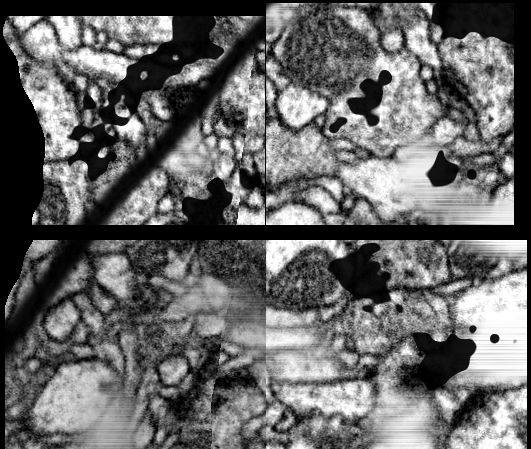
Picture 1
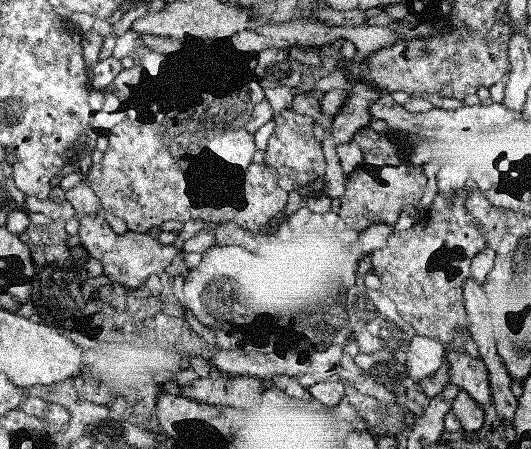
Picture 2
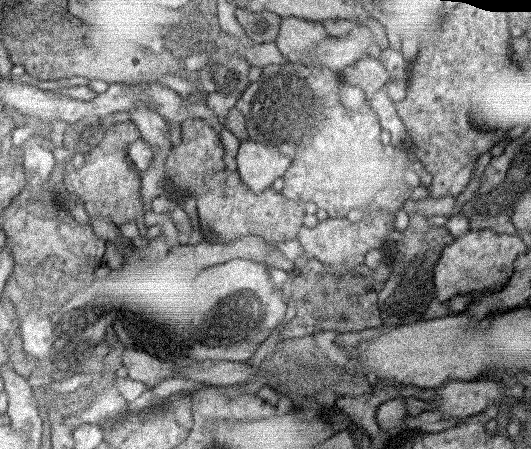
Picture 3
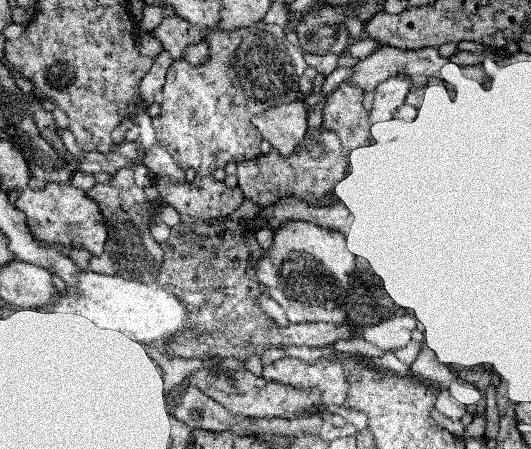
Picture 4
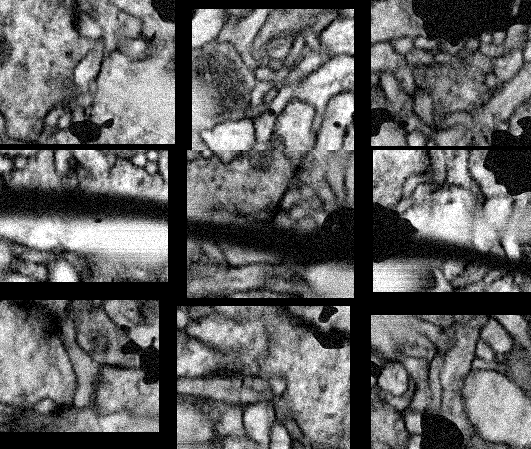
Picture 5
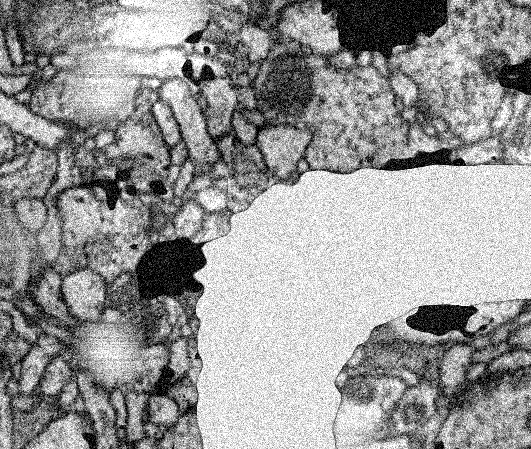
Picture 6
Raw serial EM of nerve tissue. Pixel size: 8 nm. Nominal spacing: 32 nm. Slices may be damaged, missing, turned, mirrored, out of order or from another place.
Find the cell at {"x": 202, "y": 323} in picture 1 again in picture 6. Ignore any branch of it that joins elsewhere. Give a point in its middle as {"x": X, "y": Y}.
{"x": 192, "y": 395}

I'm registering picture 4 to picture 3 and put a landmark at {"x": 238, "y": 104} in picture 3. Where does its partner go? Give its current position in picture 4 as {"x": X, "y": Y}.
{"x": 307, "y": 66}

